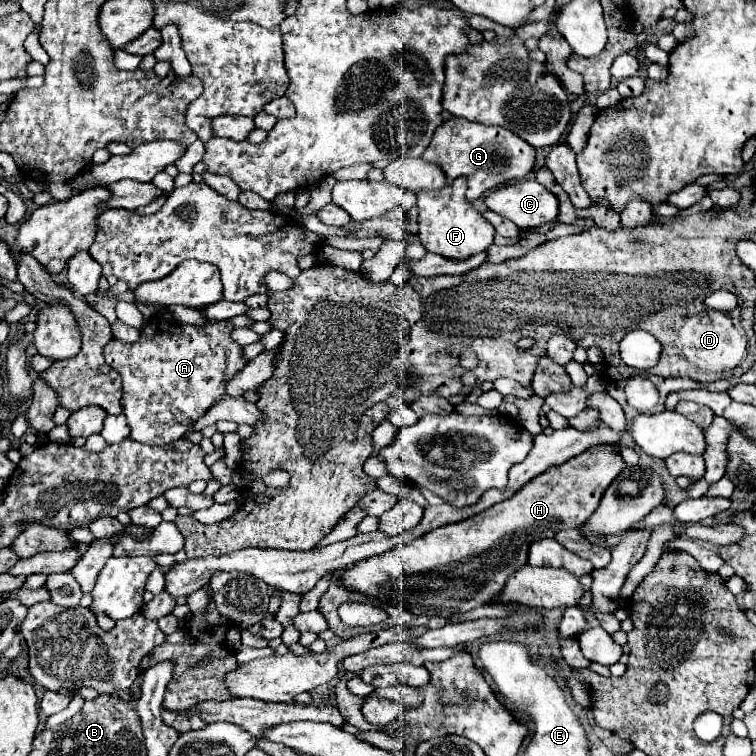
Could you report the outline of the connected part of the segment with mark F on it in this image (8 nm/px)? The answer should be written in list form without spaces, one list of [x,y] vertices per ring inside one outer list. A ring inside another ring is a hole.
[[[456,179],[452,185],[440,189],[440,193],[418,193],[418,239],[428,253],[442,255],[452,261],[464,261],[476,253],[488,251],[494,241],[494,229],[484,221],[482,213],[466,201],[466,185]]]

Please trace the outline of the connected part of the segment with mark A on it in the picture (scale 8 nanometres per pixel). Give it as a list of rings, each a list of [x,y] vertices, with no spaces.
[[[150,317],[140,339],[124,345],[112,339],[104,347],[106,363],[122,375],[122,409],[130,423],[130,439],[146,445],[178,441],[206,411],[226,395],[226,383],[248,363],[242,345],[232,341],[230,321],[208,321],[202,327]]]

